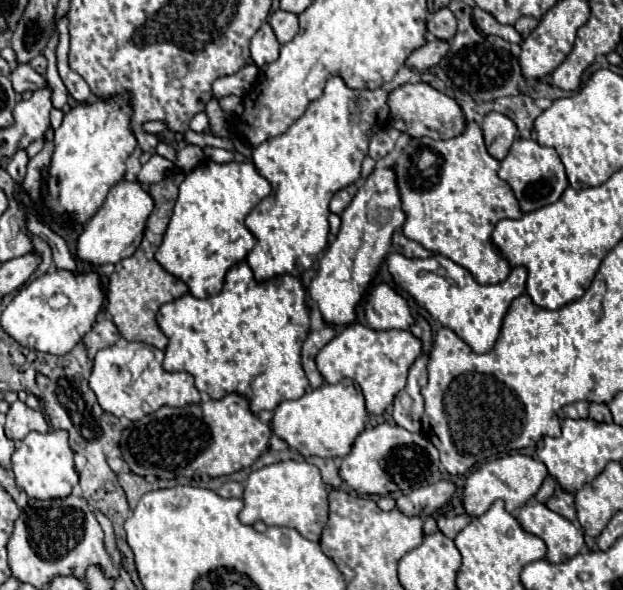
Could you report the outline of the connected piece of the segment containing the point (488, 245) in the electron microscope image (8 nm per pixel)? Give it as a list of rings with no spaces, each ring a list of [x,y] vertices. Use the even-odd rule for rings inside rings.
[[[468,122],[466,132],[460,134],[458,138],[450,138],[450,140],[414,138],[404,148],[404,154],[394,162],[396,182],[402,196],[402,208],[408,216],[402,226],[406,238],[426,246],[426,250],[432,250],[436,254],[454,260],[456,264],[466,268],[480,284],[498,284],[510,276],[512,266],[494,244],[492,232],[500,220],[522,216],[514,192],[496,174],[498,166],[500,162],[488,154],[482,138],[482,130],[476,122]]]

